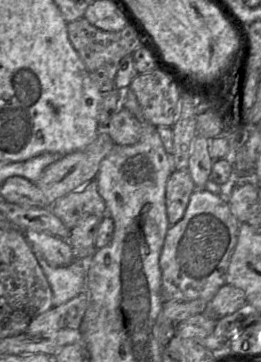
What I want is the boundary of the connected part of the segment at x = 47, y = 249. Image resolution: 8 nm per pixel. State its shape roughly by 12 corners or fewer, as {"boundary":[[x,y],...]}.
{"boundary":[[34,230],[23,233],[52,266],[76,259],[68,240]]}

